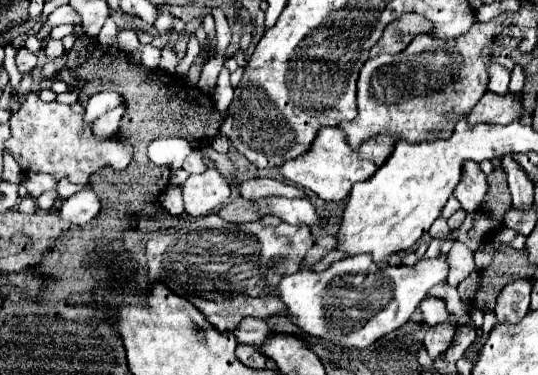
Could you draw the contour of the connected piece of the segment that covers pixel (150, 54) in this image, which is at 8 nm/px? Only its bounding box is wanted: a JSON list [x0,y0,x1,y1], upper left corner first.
[136,43,160,73]

